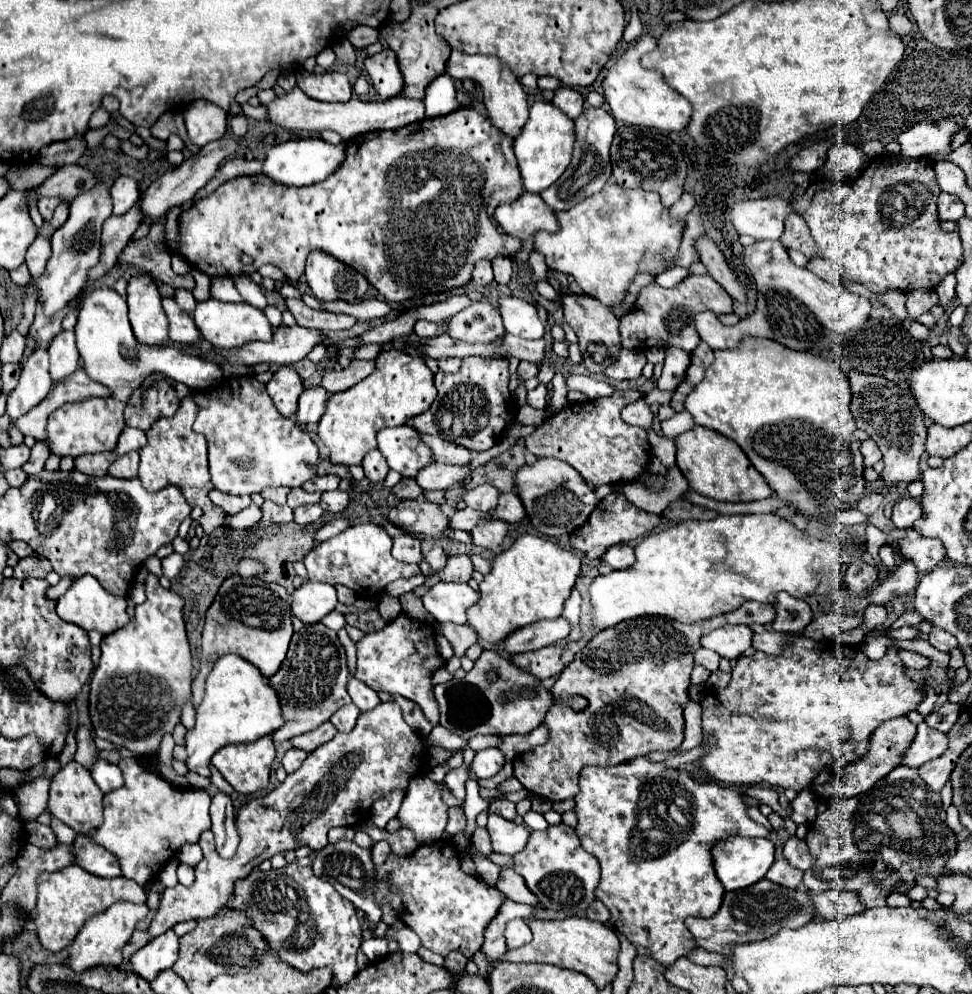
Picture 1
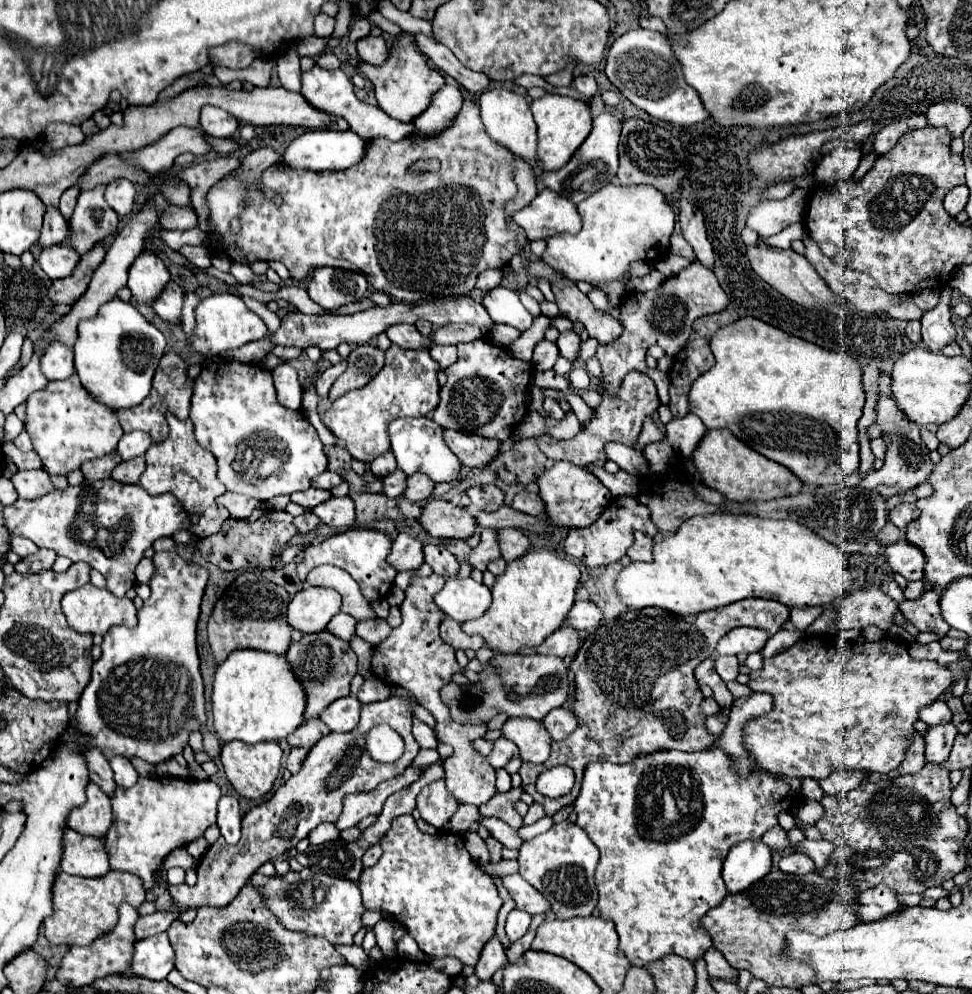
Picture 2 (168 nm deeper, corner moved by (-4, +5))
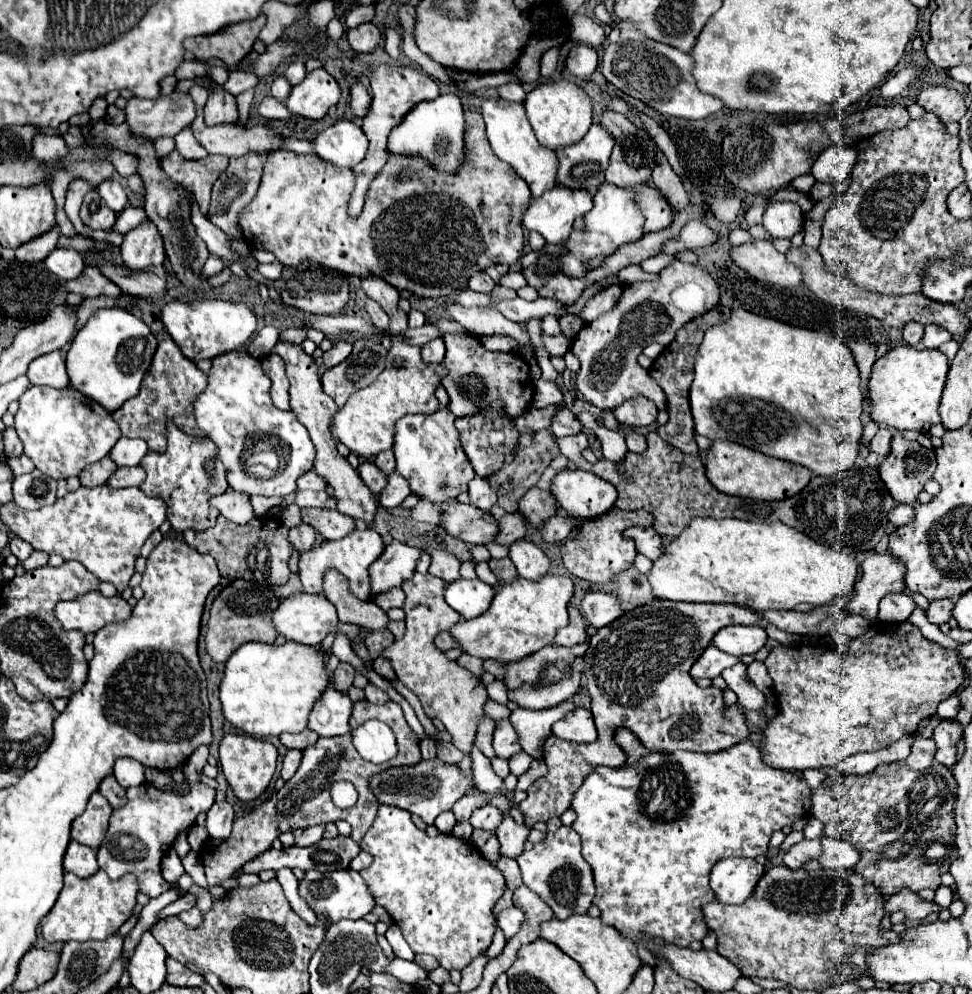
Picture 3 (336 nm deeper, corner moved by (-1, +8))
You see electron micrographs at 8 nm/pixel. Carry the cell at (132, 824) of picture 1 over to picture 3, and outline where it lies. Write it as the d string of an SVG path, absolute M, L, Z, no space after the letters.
M150 783L128 789L128 803L116 809L110 817L108 833L96 853L98 867L108 873L110 879L118 879L124 873L134 873L140 881L140 891L148 897L158 897L168 891L172 885L162 877L160 863L168 849L172 847L176 835L194 825L200 811L208 811L214 803L216 789L202 783L190 785L184 795L174 791L160 791Z

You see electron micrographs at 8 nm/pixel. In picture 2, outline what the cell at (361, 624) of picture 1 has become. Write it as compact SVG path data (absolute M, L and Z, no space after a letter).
M373 618L373 620L359 620L357 622L357 634L367 640L371 646L379 644L379 640L385 640L391 634L391 626L383 618Z

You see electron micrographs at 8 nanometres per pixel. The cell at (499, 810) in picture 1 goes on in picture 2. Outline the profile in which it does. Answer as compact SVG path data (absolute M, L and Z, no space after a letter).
M513 788L505 794L495 794L489 802L479 806L479 814L481 818L489 818L489 816L497 816L501 820L505 820L507 824L511 824L513 828L521 828L523 826L523 818L519 816L519 812L515 810L515 802L521 798L523 788Z

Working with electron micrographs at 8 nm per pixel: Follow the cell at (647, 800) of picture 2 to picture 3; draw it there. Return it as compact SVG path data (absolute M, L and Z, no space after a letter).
M750 739L742 741L740 745L734 745L732 749L726 749L724 753L692 753L692 751L676 751L676 753L652 753L648 757L642 757L638 763L634 763L632 767L620 767L620 769L612 769L612 767L596 767L584 781L584 785L576 791L574 799L572 799L572 809L576 811L576 821L572 823L574 831L580 835L582 841L582 857L590 863L592 867L592 875L594 875L594 883L596 883L596 897L594 897L594 905L602 911L602 921L616 927L624 937L636 941L638 945L638 953L640 959L650 965L656 967L656 961L652 957L652 953L648 953L644 949L644 945L640 945L638 935L640 933L648 933L650 937L660 937L668 943L674 945L684 945L688 947L692 941L702 941L708 933L708 927L704 923L704 915L702 915L702 905L710 903L714 899L714 893L708 885L708 877L712 867L716 865L716 861L724 859L724 857L748 857L754 859L762 853L766 853L768 849L768 841L772 837L774 831L784 829L786 825L792 825L798 817L804 817L810 813L812 807L812 789L808 787L808 783L804 779L800 779L796 773L792 771L784 771L784 769L774 769L768 767L762 761L762 749L760 745L754 745Z

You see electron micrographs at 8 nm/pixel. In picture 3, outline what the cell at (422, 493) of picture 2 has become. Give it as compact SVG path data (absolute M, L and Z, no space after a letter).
M392 473L392 477L388 477L388 485L378 495L378 501L382 507L392 509L392 507L398 507L408 495L410 495L408 481L404 481L398 473Z

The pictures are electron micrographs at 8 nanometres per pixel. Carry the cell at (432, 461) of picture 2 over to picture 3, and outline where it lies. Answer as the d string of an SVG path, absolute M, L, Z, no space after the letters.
M438 409L430 415L404 415L396 423L396 473L410 483L414 495L436 505L448 503L460 493L468 491L468 483L476 475L462 449L460 433L454 427L454 419L456 417L452 417L448 409Z

